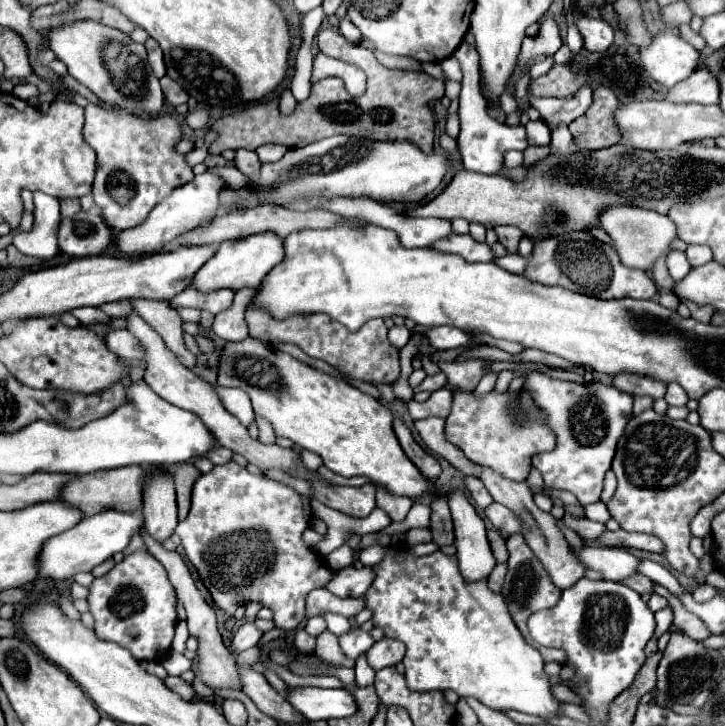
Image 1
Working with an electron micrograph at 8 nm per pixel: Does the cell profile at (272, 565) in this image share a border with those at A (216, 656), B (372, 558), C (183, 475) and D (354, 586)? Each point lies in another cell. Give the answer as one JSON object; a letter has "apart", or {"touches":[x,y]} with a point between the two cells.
{"A":{"touches":[188,563]},"B":"apart","C":{"touches":[190,499]},"D":{"touches":[329,580]}}

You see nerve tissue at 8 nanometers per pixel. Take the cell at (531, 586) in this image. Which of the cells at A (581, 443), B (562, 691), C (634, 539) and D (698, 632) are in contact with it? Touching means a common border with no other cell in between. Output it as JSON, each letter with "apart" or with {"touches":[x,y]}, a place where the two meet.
{"A":"apart","B":"apart","C":"apart","D":"apart"}

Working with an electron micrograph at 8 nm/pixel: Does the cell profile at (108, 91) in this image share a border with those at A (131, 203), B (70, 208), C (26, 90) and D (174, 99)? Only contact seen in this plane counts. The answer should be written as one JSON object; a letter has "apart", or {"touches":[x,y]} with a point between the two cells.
{"A":{"touches":[130,111]},"B":"apart","C":"apart","D":{"touches":[161,89]}}

